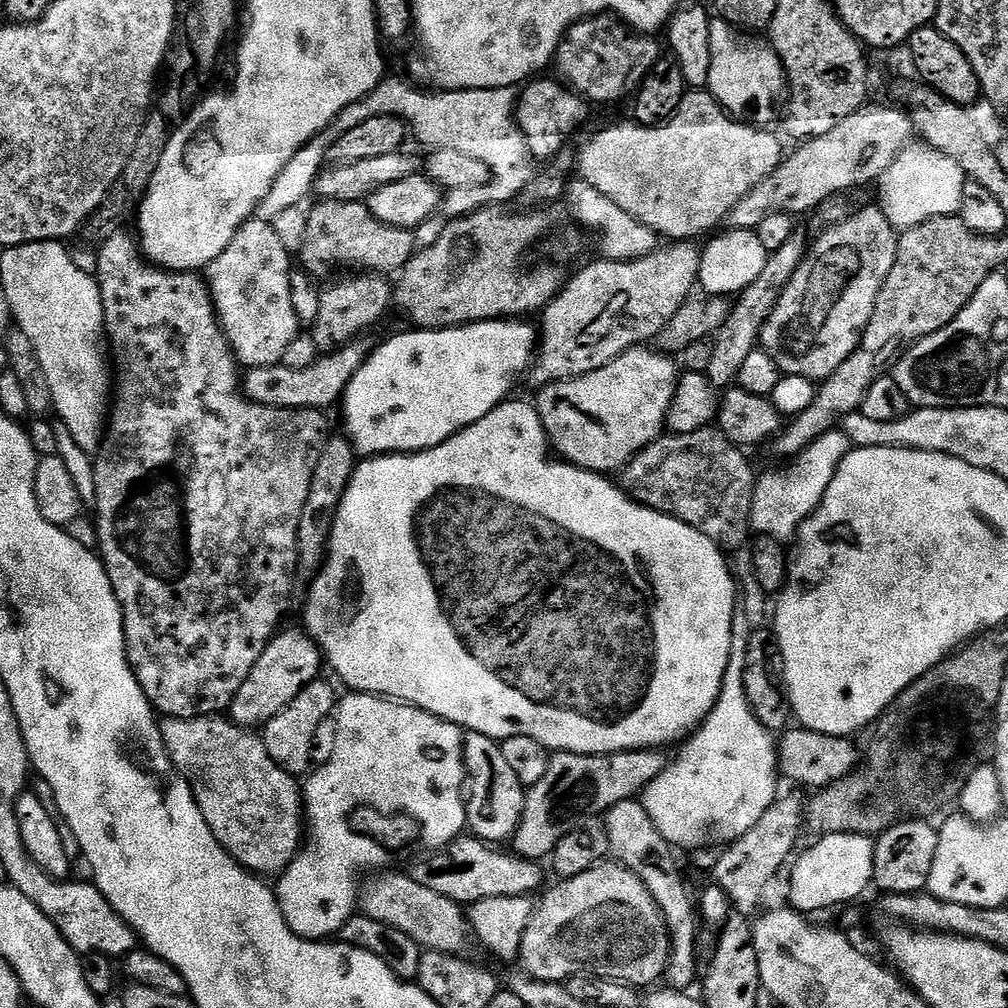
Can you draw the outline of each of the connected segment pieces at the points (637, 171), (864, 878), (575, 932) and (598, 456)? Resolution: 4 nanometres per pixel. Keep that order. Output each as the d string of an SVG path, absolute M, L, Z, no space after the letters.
M707 90L685 91L678 110L664 124L647 128L635 122L612 124L596 132L578 152L578 172L594 190L598 190L614 206L622 206L626 214L654 230L657 237L669 236L672 242L692 242L695 236L715 233L728 219L728 212L758 186L783 162L786 148L767 127L737 120L724 111Z
M830 834L819 837L804 853L801 851L791 865L792 877L788 880L791 907L798 912L813 914L836 908L839 904L851 905L869 887L873 887L876 845L873 837L862 834Z
M615 862L595 864L590 870L569 880L560 880L550 888L539 897L540 904L538 900L532 909L526 934L522 934L519 971L535 980L555 984L567 982L571 976L601 976L607 980L630 984L637 990L655 985L655 980L659 976L661 979L667 973L672 949L672 941L668 939L668 927L650 890L642 886L640 879L631 870Z
M637 346L590 374L547 384L534 403L551 451L587 472L619 473L665 431L677 379L678 364L671 355Z

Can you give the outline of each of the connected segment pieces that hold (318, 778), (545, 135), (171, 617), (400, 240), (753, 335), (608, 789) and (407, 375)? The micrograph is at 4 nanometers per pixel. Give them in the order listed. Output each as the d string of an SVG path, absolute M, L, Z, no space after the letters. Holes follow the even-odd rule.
M352 692L345 700L343 697L337 703L335 720L332 753L316 773L313 771L307 777L308 785L305 783L302 788L306 843L274 884L276 900L290 930L304 940L323 941L335 937L353 917L358 908L360 871L363 868L388 870L395 865L392 863L396 860L396 852L403 850L412 828L408 819L420 827L423 847L428 850L441 848L455 840L465 831L468 822L464 809L464 736L456 725L423 712L421 708L366 692Z
M536 78L523 85L524 93L521 91L516 101L516 121L533 157L537 161L548 162L566 147L567 140L564 139L587 118L589 105L583 96L573 92L559 79L540 79L544 78Z
M125 230L103 237L100 257L94 275L104 303L104 330L114 365L114 395L100 451L94 460L96 468L96 536L100 539L98 555L104 561L114 594L124 615L124 641L128 665L136 675L138 686L161 717L193 720L199 716L215 716L232 704L234 694L246 682L246 674L254 670L254 662L262 658L262 650L281 631L284 611L292 596L292 583L298 577L300 543L298 530L306 498L310 498L310 482L318 467L320 449L324 447L328 420L323 411L314 408L271 408L256 404L242 391L242 372L232 352L212 302L212 293L203 275L195 272L169 272L144 259L137 237Z
M320 200L317 203L316 209L311 209L308 212L308 229L306 230L306 242L301 246L298 253L298 260L300 259L302 263L303 271L307 272L309 276L313 278L321 278L320 276L328 276L331 272L336 272L339 268L352 268L348 270L359 270L364 274L389 274L388 272L393 272L393 274L399 273L404 267L410 262L410 258L416 255L418 251L418 245L416 242L416 237L407 228L395 228L394 226L386 226L386 222L378 222L378 218L374 218L374 214L370 214L367 203L357 202L351 200L350 202L338 202L337 200Z
M800 230L793 231L792 237L786 242L786 246L782 246L778 251L769 255L766 266L762 266L762 274L758 274L758 278L754 278L754 282L750 282L750 286L746 286L746 290L739 293L726 322L722 322L716 335L711 337L714 354L710 358L710 366L706 375L708 381L716 389L727 390L739 381L746 357L751 352L757 351L762 330L766 326L778 298L782 298L782 290L786 290L790 278L794 278L798 266L808 255L809 247L809 237L804 237Z
M643 748L637 752L615 752L605 756L587 756L557 752L546 774L527 789L524 813L510 844L515 855L537 862L551 857L558 842L582 820L603 817L618 802L635 800L670 763L663 751ZM516 847L516 848L515 848ZM544 856L544 857L543 857Z
M505 318L502 320L480 320L476 324L461 324L458 328L437 328L435 330L412 330L404 332L401 336L392 336L380 349L373 351L363 366L354 374L350 386L344 391L342 409L344 408L344 428L352 447L361 457L387 456L389 454L407 454L410 452L425 452L427 448L438 446L446 442L451 436L457 436L464 428L470 427L474 422L493 415L496 407L504 403L513 395L519 380L525 379L526 373L531 369L532 361L538 351L538 328L535 323L524 318Z

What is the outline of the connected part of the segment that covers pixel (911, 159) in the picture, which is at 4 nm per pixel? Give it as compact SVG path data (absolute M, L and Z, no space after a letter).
M912 142L900 151L898 158L894 158L886 174L880 176L878 204L893 228L913 228L930 218L957 215L965 183L966 174L960 169L958 162L954 162L954 158L946 158L946 154L923 142Z

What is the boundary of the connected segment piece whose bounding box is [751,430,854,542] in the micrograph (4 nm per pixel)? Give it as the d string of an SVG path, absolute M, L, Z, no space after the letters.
M829 430L822 434L806 450L791 461L785 472L768 472L756 481L752 499L751 527L760 531L759 535L781 542L791 541L800 524L817 508L826 494L826 486L834 478L842 458L853 450L850 438L842 430Z

